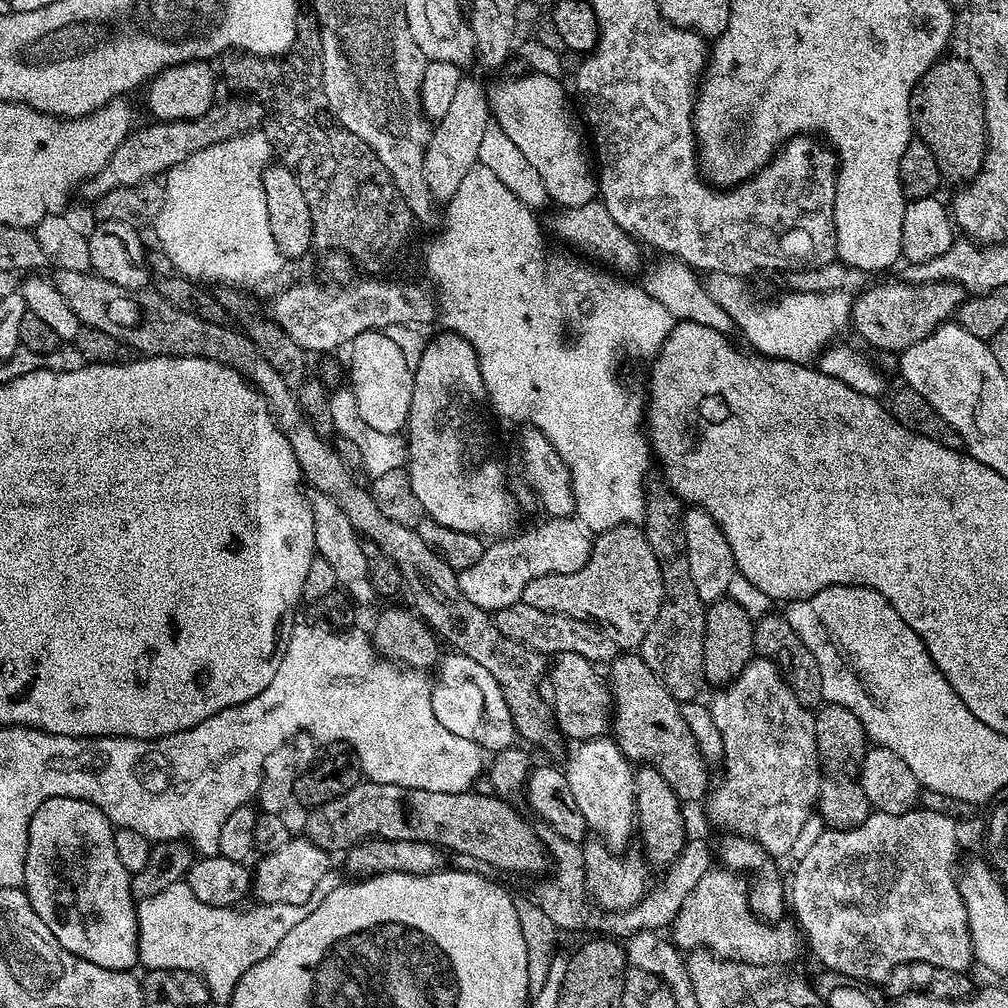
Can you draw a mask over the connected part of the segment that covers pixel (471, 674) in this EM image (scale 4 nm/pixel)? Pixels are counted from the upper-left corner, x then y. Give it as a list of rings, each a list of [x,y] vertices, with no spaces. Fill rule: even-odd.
[[[453,651],[448,655],[452,656],[439,661],[440,673],[432,680],[434,718],[438,718],[450,734],[458,734],[458,738],[474,742],[485,753],[495,754],[513,747],[517,743],[518,725],[512,721],[512,711],[508,709],[498,682],[490,678],[490,670],[478,666],[474,658],[466,658],[460,652]]]

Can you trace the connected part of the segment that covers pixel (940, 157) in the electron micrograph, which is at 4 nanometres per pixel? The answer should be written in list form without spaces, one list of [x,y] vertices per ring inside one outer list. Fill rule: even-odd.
[[[949,55],[922,74],[910,98],[915,135],[934,150],[940,175],[955,186],[967,185],[978,174],[988,149],[988,131],[984,121],[984,95],[978,74],[966,58]]]

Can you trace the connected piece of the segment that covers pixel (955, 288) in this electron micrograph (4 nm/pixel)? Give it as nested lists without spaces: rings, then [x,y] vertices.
[[[955,282],[880,284],[861,291],[852,304],[851,327],[872,348],[899,354],[922,342],[955,313],[965,299],[965,289]]]

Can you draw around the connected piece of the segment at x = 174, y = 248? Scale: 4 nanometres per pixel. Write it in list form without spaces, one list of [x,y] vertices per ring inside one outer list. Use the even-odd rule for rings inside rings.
[[[241,134],[206,146],[178,166],[169,168],[163,177],[164,198],[154,217],[154,225],[156,236],[168,255],[165,256],[167,263],[179,275],[205,285],[248,286],[244,284],[260,284],[278,275],[280,267],[285,267],[284,257],[278,246],[274,246],[274,234],[270,234],[270,218],[266,214],[264,193],[264,169],[273,159],[274,149],[267,135],[252,135]]]

